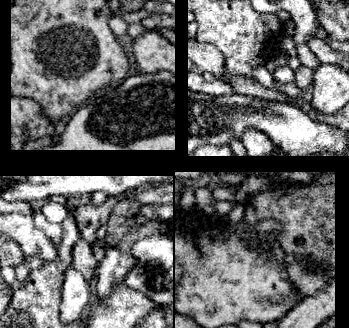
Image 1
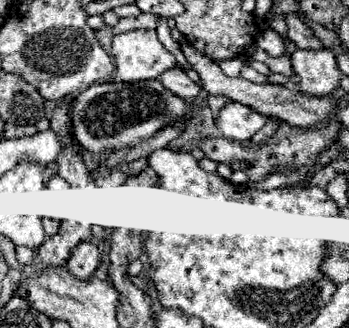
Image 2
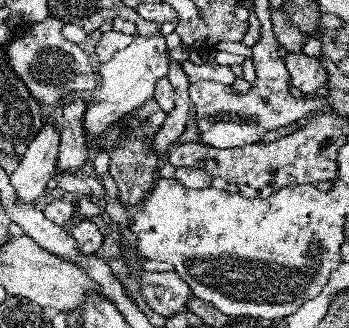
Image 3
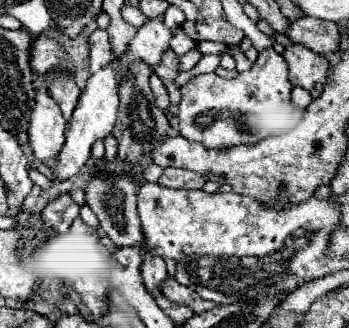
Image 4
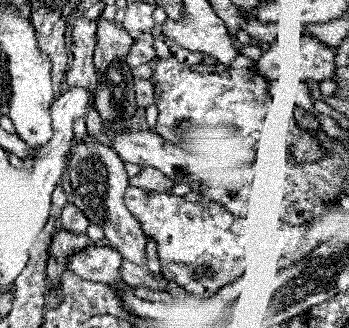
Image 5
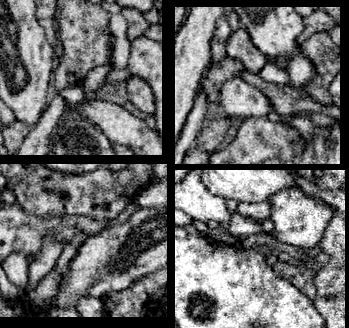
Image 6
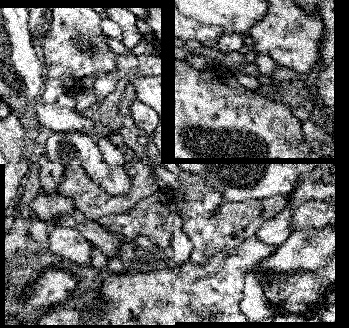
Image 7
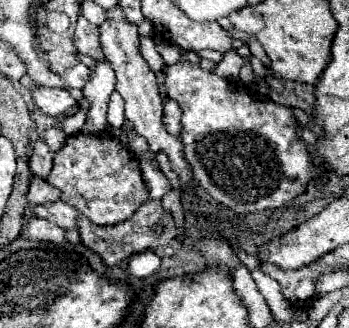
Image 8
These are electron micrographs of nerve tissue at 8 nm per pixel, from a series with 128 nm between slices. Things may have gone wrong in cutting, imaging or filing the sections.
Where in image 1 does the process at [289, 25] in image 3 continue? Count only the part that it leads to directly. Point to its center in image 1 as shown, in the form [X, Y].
[323, 52]

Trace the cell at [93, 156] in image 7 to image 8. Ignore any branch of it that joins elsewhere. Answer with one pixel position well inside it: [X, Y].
[103, 81]

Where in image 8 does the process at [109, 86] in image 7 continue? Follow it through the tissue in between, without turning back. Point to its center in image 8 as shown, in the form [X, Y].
[116, 110]

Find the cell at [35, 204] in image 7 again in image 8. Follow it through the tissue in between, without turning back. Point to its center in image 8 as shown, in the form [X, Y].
[41, 192]

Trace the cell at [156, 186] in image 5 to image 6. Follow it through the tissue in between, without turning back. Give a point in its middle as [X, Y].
[319, 22]

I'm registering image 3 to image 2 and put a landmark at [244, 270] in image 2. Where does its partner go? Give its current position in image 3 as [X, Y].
[246, 255]

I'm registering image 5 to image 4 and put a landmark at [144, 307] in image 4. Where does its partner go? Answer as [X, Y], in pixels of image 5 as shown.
[132, 306]

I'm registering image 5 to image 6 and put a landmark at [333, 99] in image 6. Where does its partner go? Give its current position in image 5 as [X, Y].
[156, 255]

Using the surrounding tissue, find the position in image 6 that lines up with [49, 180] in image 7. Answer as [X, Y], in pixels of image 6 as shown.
[210, 27]

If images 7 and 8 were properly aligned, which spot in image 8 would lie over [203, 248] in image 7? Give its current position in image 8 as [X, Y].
[217, 254]

